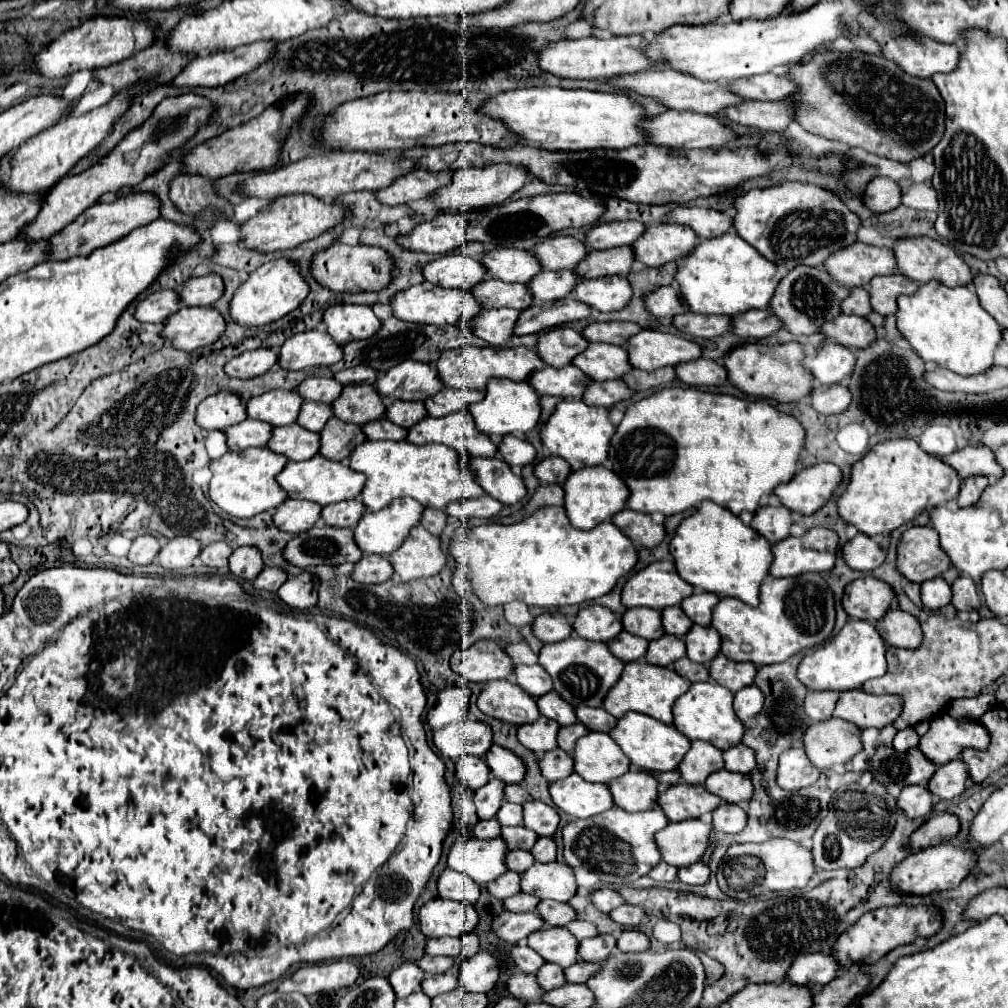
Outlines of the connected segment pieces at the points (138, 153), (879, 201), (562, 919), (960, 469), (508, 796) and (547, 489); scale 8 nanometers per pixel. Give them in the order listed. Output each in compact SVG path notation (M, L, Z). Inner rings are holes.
M186 93L180 97L168 97L164 99L152 113L152 117L138 127L136 131L128 133L122 143L100 163L92 165L90 169L78 173L78 175L66 175L62 177L40 203L40 211L32 223L20 231L20 239L50 239L58 231L62 231L68 223L72 223L82 211L92 207L104 193L116 193L120 187L132 187L134 183L140 183L146 175L154 173L162 161L166 159L166 153L184 145L194 133L196 127L206 123L212 113L212 103L206 97Z
M874 177L868 183L862 201L870 211L876 213L892 211L900 205L900 187L888 177Z
M540 901L536 907L536 913L542 915L546 925L564 927L566 923L576 919L574 909L568 903L554 903L554 901Z
M964 447L962 451L954 451L944 459L962 479L974 475L986 475L992 479L1000 479L1004 475L1002 467L998 467L994 453L986 447Z
M506 785L506 787L504 787L504 801L522 805L522 803L528 801L528 799L530 799L530 795L524 791L522 785Z
M540 485L536 493L526 503L526 511L532 513L546 505L562 505L564 503L564 489L560 485Z

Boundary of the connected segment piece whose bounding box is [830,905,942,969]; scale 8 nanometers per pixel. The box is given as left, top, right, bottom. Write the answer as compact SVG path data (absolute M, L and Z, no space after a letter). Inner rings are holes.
M880 907L868 911L866 915L862 915L862 919L858 919L858 923L854 923L854 927L850 927L850 931L844 931L830 953L838 959L838 965L842 969L850 969L852 965L870 965L900 945L908 945L918 937L934 935L940 927L942 915L936 907Z

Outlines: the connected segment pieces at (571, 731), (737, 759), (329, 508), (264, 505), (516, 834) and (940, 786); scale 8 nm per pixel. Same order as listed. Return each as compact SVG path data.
M574 723L574 725L566 725L566 727L560 727L558 729L558 747L560 749L564 749L564 751L568 751L568 753L572 753L574 751L574 743L582 737L582 735L586 735L588 733L588 729L582 725L582 723Z
M742 743L726 749L722 753L722 757L724 757L724 769L736 771L736 773L744 773L744 775L750 773L754 769L754 763L756 763L754 751L750 751L750 747L746 747Z
M350 499L350 501L340 501L340 503L332 503L322 507L322 521L326 525L332 527L348 527L354 529L354 525L358 523L358 519L364 513L364 505L358 499Z
M266 447L264 449L244 449L240 453L228 451L220 459L210 461L212 479L210 479L208 495L222 511L226 511L232 517L240 517L240 519L254 517L268 509L276 509L288 497L286 491L282 491L282 487L274 479L284 469L286 463L288 459L284 455L272 453Z
M518 825L518 827L502 827L500 837L506 841L508 849L524 849L530 851L532 845L536 843L538 835L534 835L534 831Z
M950 761L946 765L940 765L932 779L928 781L928 789L932 795L940 799L954 799L958 797L966 787L964 783L968 781L966 765L962 761Z

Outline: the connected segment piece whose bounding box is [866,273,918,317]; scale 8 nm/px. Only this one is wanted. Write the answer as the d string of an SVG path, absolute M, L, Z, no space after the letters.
M900 273L886 275L886 277L874 277L868 283L868 295L872 311L880 313L882 317L896 313L896 297L898 295L912 295L918 289L918 283L902 277Z

